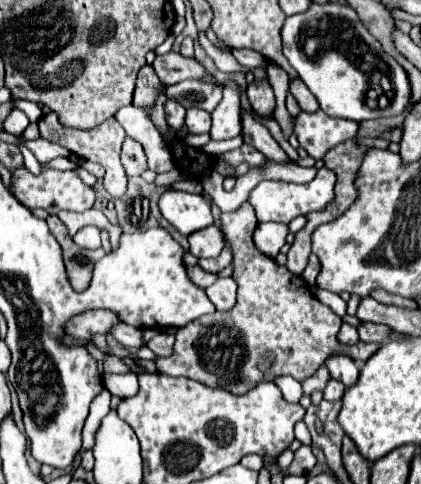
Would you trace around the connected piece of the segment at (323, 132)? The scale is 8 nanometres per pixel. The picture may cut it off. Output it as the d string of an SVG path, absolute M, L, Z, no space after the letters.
M299 112L295 118L295 136L311 158L323 158L333 146L353 140L359 132L359 122L325 116L325 112Z

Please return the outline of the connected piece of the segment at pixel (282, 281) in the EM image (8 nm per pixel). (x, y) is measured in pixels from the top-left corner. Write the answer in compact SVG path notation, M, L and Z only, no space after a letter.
M249 202L229 214L221 214L223 232L233 246L233 278L237 280L237 304L227 312L201 316L177 330L175 350L167 358L157 358L157 370L167 376L185 376L201 380L209 386L229 388L229 392L247 392L261 380L275 376L293 376L295 380L309 378L331 352L345 352L357 362L373 356L381 344L357 342L345 346L337 342L339 316L321 304L301 276L291 274L273 258L257 250L253 230L257 216Z

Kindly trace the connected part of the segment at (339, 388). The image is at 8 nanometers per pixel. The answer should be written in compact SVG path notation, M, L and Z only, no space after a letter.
M329 378L327 388L325 388L325 392L323 392L323 398L325 398L325 400L341 400L343 390L345 390L345 386L343 386L339 380Z

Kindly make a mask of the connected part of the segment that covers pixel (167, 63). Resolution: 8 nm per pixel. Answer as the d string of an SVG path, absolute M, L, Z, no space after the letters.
M169 52L165 56L157 56L155 62L153 62L153 68L159 76L159 80L163 84L177 84L181 80L187 80L187 78L197 78L197 80L209 80L209 82L215 82L215 78L211 74L205 72L205 68L193 60L193 58L185 58L177 52Z

